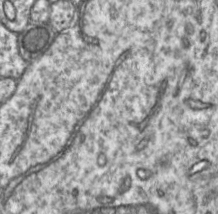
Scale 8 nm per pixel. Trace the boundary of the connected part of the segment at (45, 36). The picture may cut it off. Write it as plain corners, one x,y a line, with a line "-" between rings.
29,22
25,29
18,33
20,55
28,63
38,59
53,43
57,32
47,22

